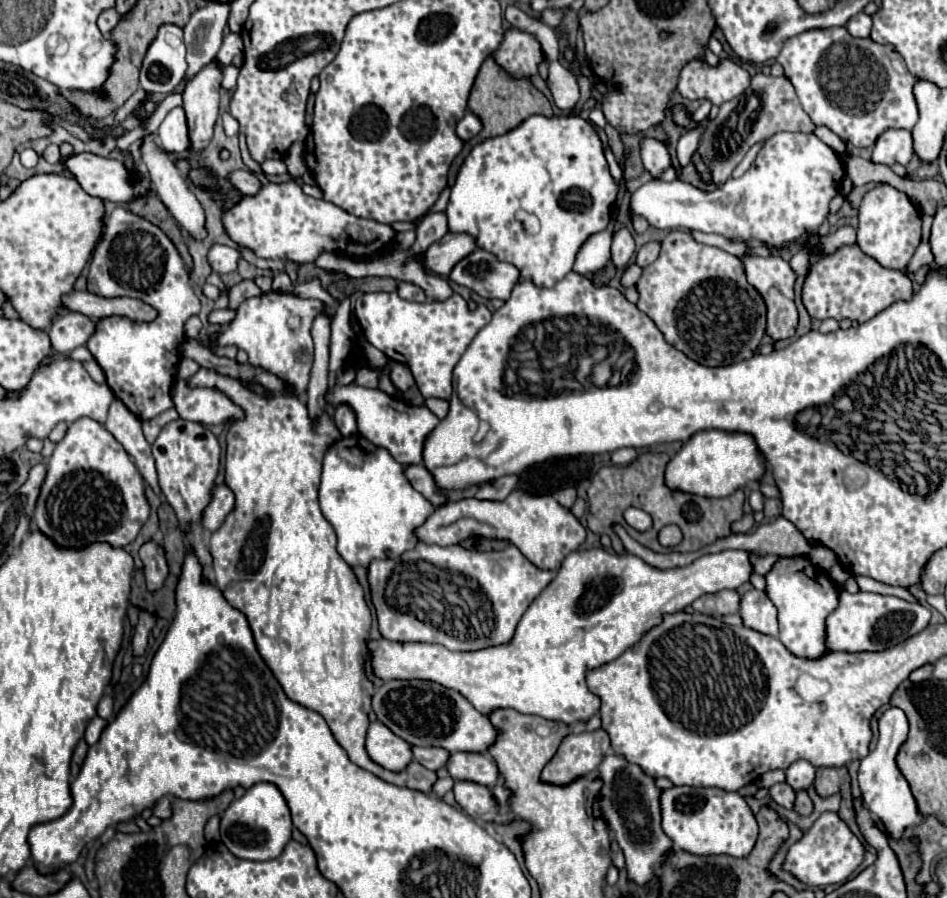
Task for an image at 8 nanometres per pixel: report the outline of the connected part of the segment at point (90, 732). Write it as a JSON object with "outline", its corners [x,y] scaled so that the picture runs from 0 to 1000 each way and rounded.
{"outline":[[[99,797],[99,800],[95,802],[95,806],[93,806],[93,811],[91,811],[89,824],[91,824],[95,831],[101,829],[101,826],[106,824],[106,820],[108,820],[108,815],[110,815],[112,808],[114,808],[114,802],[110,802],[110,800],[106,800],[106,797]]]}

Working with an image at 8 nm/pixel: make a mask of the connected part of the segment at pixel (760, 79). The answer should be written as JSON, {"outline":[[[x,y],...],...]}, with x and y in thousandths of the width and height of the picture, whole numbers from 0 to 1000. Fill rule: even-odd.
{"outline":[[[798,82],[794,87],[792,98],[760,118],[760,125],[754,134],[750,134],[748,143],[741,149],[741,156],[737,160],[737,171],[741,180],[746,183],[748,192],[752,194],[752,203],[756,207],[762,207],[773,189],[781,183],[790,165],[796,160],[813,154],[819,147],[832,145],[832,147],[860,147],[860,136],[855,129],[847,122],[847,116],[843,114],[843,107],[838,105],[838,96],[832,87],[817,87],[809,82]]]}

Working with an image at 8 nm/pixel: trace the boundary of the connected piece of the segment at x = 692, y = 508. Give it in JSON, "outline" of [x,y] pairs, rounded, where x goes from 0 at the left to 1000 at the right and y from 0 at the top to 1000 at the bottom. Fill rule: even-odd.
{"outline":[[[678,503],[667,517],[663,519],[640,519],[636,523],[631,523],[631,528],[625,532],[625,539],[621,543],[621,561],[623,561],[623,570],[621,570],[621,588],[627,595],[642,595],[646,601],[646,610],[657,617],[659,615],[659,606],[655,604],[653,595],[648,592],[648,584],[657,584],[659,590],[674,601],[678,608],[693,612],[693,615],[733,615],[739,612],[752,604],[756,604],[758,599],[765,599],[771,595],[771,584],[784,577],[784,561],[786,561],[786,548],[777,546],[775,550],[767,552],[767,555],[743,555],[743,552],[735,552],[735,550],[727,550],[727,548],[718,548],[718,546],[710,546],[703,541],[701,537],[701,523],[703,517],[707,514],[707,506],[703,503]],[[663,563],[672,563],[678,566],[680,570],[684,570],[691,579],[691,586],[686,592],[674,592],[667,590],[661,579],[657,577],[659,566]],[[705,584],[714,584],[722,599],[716,608],[712,610],[701,610],[695,604],[695,592],[705,586]]]}

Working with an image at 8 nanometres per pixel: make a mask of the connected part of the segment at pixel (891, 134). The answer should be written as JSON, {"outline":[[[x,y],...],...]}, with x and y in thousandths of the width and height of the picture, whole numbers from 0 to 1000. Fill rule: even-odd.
{"outline":[[[936,145],[923,160],[921,180],[925,183],[959,183],[965,174],[963,165],[963,149],[959,145]]]}

